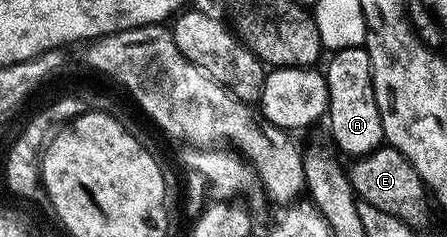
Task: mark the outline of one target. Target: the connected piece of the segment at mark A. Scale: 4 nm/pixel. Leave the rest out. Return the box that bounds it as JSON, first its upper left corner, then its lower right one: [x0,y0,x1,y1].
[324,47,383,158]

